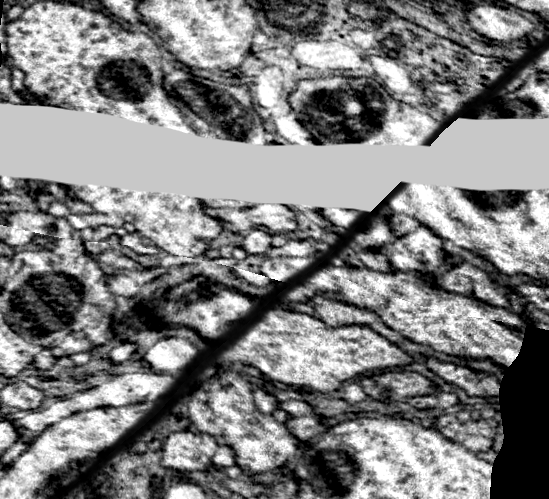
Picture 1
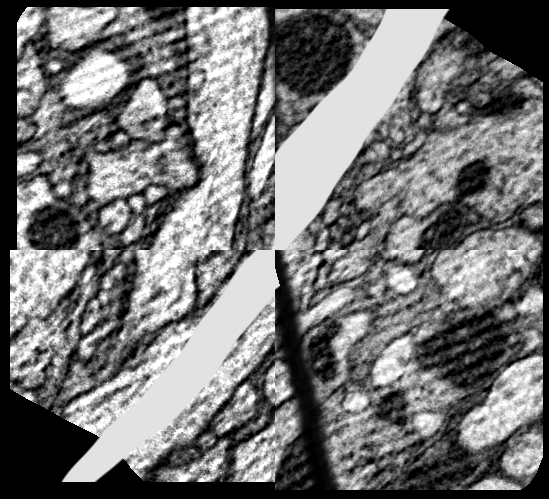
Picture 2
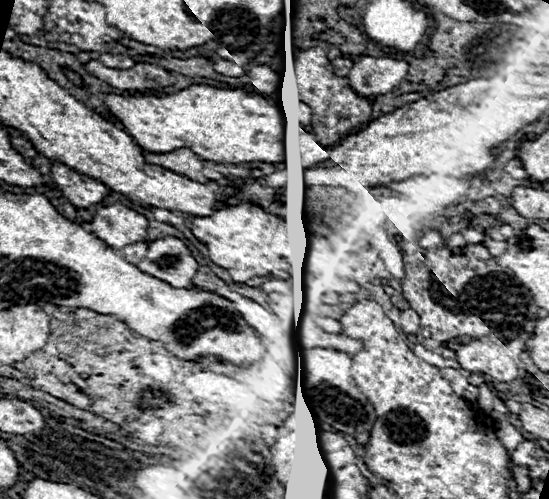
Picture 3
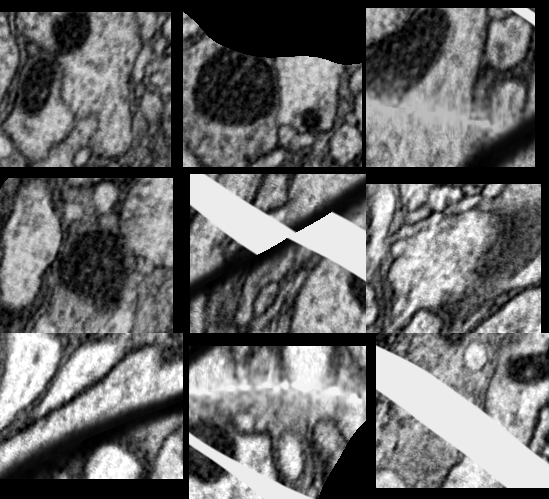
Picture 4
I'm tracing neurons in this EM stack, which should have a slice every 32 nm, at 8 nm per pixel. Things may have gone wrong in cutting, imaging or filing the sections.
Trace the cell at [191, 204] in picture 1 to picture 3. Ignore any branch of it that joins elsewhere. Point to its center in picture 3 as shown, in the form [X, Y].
[450, 466]

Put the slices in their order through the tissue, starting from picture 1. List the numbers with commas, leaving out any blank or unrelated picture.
1, 3, 4, 2

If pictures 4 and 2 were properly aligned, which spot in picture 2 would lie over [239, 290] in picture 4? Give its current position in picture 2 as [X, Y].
[110, 337]

